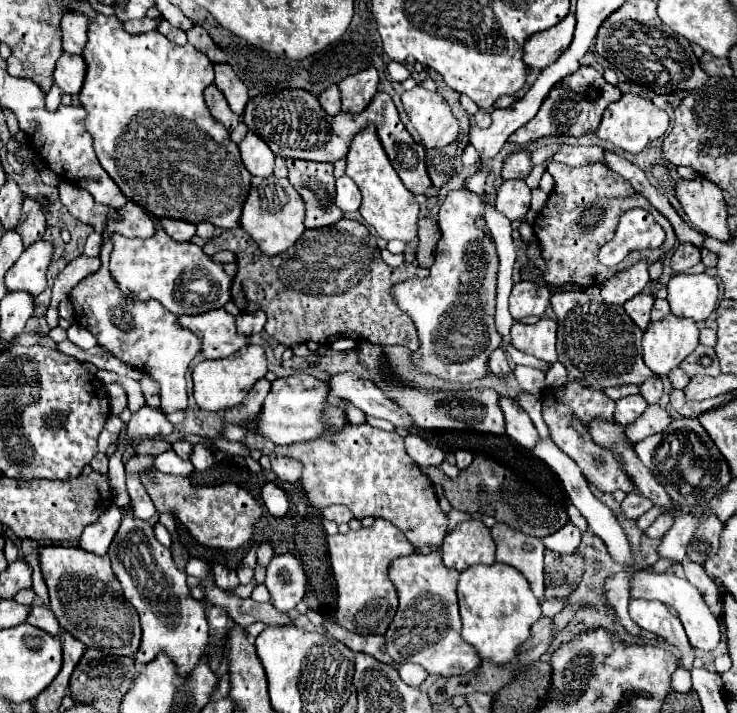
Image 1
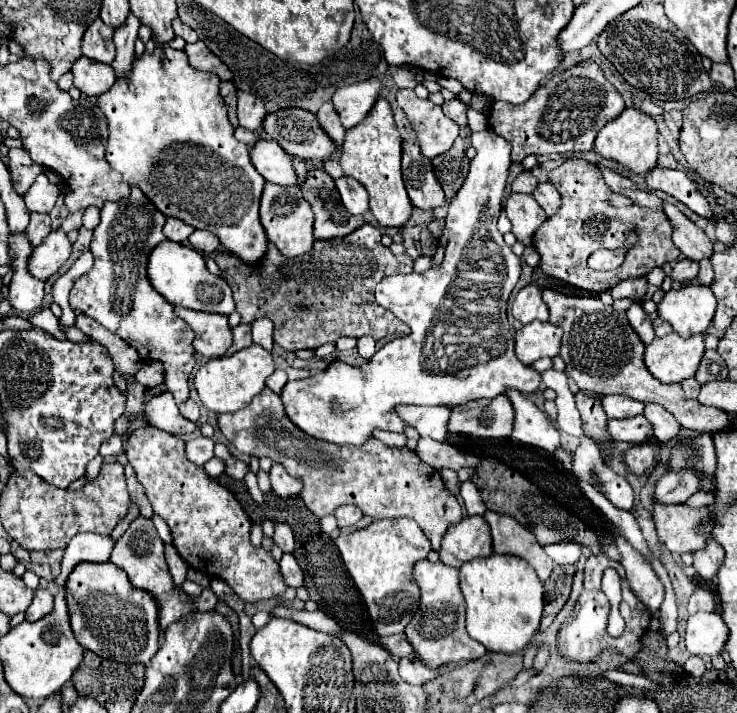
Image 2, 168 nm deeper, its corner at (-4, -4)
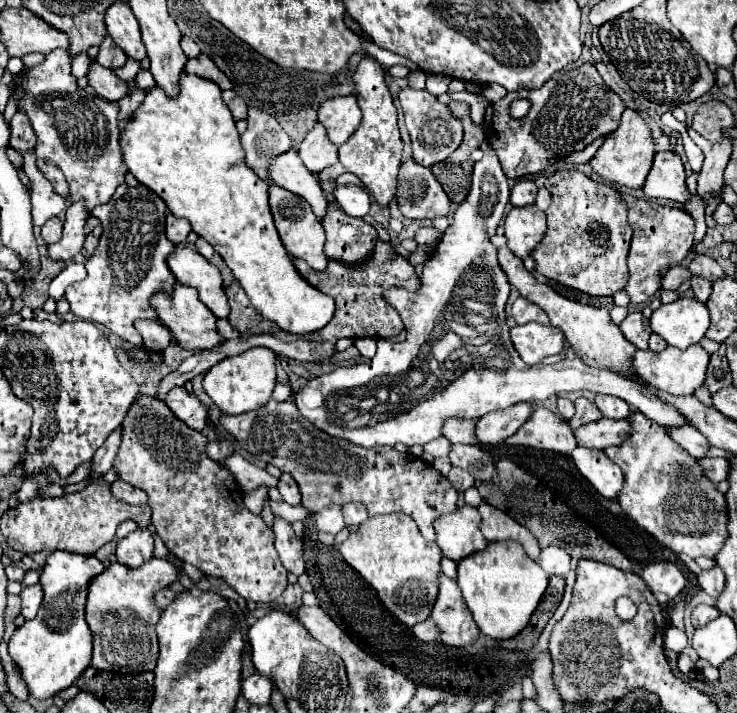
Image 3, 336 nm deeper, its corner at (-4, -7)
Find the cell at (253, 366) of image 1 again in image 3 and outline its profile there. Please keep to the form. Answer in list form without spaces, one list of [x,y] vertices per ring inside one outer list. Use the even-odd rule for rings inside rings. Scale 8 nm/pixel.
[[[250,348],[214,364],[204,376],[204,390],[224,414],[242,414],[262,408],[276,386],[276,354],[270,348]]]

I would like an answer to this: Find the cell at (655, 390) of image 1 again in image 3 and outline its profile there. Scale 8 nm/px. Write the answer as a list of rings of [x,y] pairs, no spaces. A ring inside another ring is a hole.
[[[692,426],[670,428],[670,434],[672,438],[676,438],[676,442],[680,442],[680,446],[684,446],[684,450],[688,450],[696,458],[704,458],[712,448],[712,444],[706,442],[706,438]]]

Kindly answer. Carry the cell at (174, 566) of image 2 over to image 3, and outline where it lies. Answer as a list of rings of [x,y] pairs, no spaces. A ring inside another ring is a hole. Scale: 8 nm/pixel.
[[[152,558],[150,562],[128,568],[124,564],[110,564],[100,576],[92,580],[86,602],[86,622],[94,634],[92,666],[106,672],[142,674],[156,668],[158,638],[156,622],[160,610],[156,610],[152,596],[168,582],[176,582],[178,566],[164,558]]]

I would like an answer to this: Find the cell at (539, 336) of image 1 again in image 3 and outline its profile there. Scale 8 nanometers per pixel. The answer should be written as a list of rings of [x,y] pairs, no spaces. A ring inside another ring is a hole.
[[[538,322],[510,328],[510,338],[526,364],[538,364],[542,358],[564,350],[564,336],[554,326],[542,326]]]

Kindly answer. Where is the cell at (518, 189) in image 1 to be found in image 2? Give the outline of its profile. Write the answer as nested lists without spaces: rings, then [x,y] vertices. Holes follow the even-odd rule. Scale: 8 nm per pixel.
[[[510,193],[504,205],[504,213],[512,223],[512,233],[524,245],[532,243],[534,231],[546,221],[546,215],[536,203],[536,199],[532,195],[522,195],[522,193]]]

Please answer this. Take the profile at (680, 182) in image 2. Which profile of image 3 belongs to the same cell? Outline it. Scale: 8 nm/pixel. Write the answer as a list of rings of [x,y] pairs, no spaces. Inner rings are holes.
[[[656,152],[650,174],[644,184],[644,194],[650,198],[666,198],[672,202],[688,202],[686,172],[676,152]]]

